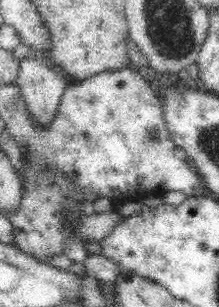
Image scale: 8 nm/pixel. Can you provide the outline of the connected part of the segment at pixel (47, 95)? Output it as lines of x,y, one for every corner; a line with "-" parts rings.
36,56
22,59
16,81
32,120
38,126
47,124
59,106
66,79

